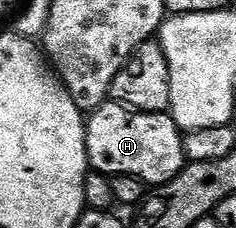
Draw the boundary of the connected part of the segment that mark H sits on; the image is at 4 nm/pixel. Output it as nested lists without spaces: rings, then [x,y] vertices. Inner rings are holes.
[[[106,101],[98,110],[87,116],[84,124],[86,133],[86,153],[88,165],[93,171],[109,177],[113,175],[129,175],[141,179],[145,185],[168,183],[186,165],[184,158],[184,135],[171,114],[159,111],[137,111],[123,103]]]

